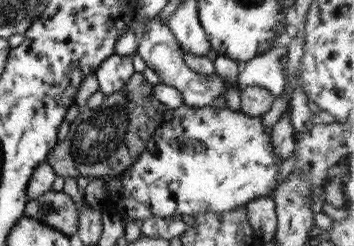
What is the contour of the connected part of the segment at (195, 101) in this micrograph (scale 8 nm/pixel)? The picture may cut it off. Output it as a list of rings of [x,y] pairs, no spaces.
[[[157,16],[149,19],[149,23],[145,23],[145,33],[139,39],[136,53],[141,55],[147,67],[150,67],[159,75],[161,83],[171,85],[181,93],[183,105],[187,105],[189,108],[211,106],[217,97],[223,96],[227,92],[226,81],[216,73],[211,75],[198,74],[187,67],[184,62],[184,52],[181,50],[178,41],[169,30],[168,25],[163,25],[157,19]]]

